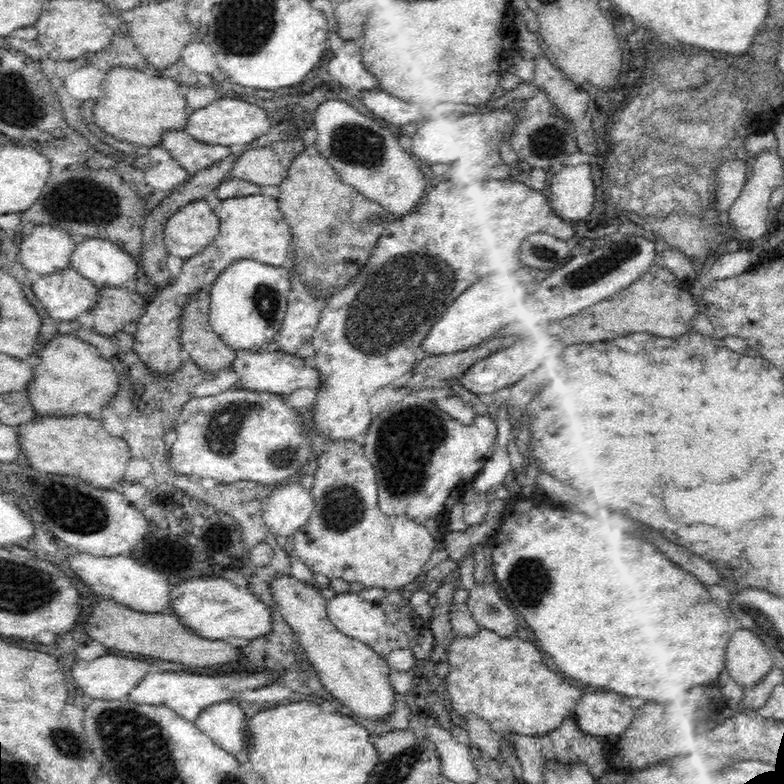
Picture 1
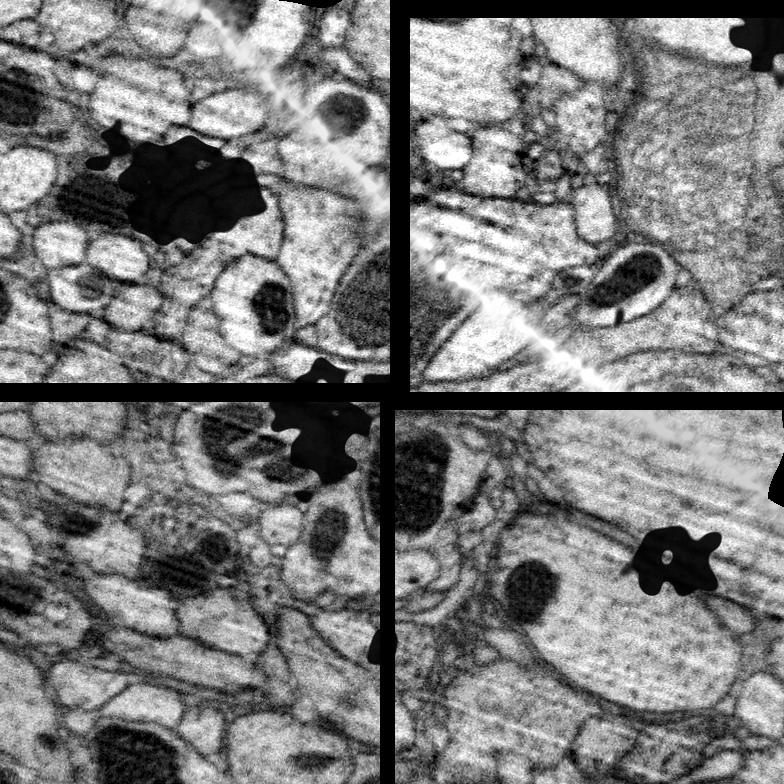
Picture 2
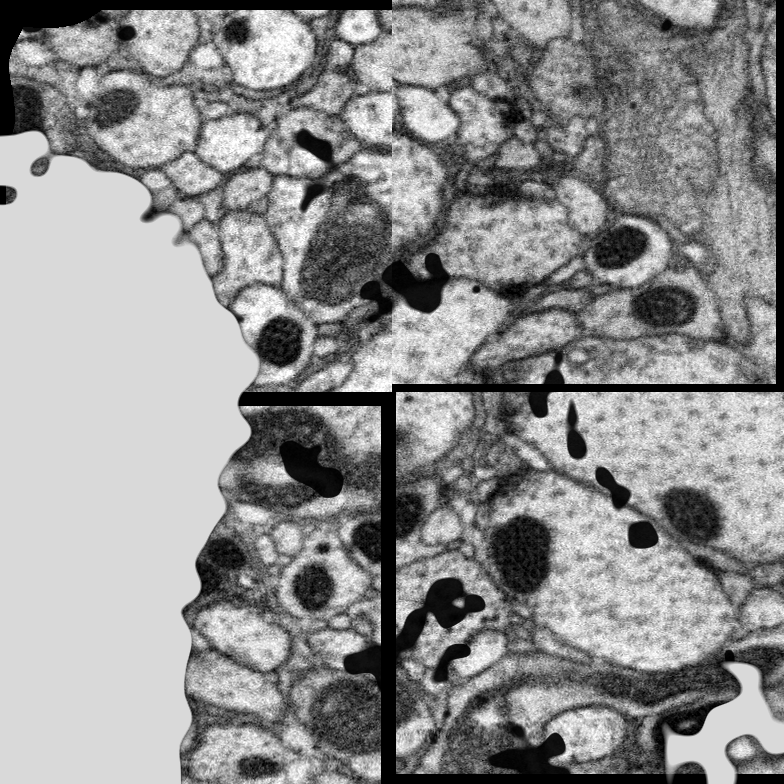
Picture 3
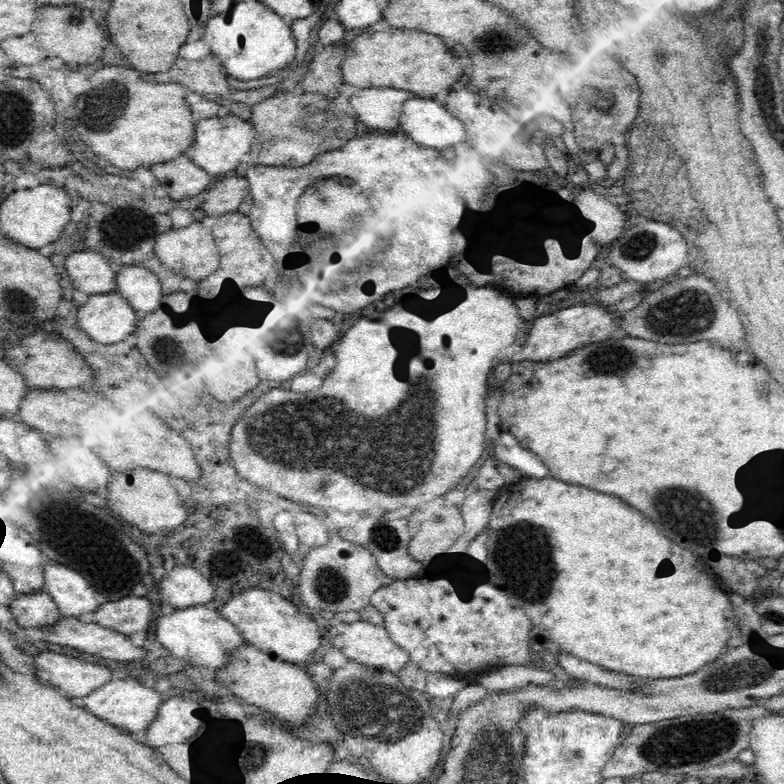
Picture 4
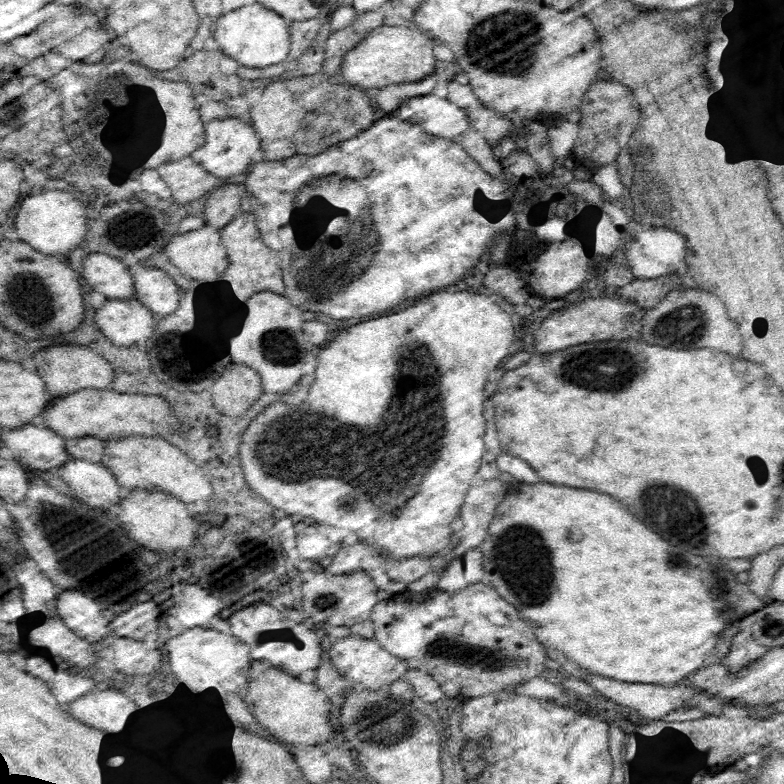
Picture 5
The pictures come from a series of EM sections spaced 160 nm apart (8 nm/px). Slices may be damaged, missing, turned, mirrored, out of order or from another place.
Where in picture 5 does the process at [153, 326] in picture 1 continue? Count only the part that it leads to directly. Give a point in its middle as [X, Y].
[253, 268]

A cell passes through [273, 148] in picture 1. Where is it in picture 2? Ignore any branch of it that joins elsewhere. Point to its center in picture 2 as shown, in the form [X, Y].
[261, 159]

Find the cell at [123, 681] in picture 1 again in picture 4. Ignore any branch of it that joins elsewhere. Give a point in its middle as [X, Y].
[77, 679]

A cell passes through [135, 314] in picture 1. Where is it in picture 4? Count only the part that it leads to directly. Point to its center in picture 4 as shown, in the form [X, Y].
[175, 340]

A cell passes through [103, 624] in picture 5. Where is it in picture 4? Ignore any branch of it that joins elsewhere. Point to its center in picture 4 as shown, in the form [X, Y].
[71, 591]

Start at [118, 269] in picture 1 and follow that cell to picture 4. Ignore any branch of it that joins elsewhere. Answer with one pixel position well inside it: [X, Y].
[139, 286]

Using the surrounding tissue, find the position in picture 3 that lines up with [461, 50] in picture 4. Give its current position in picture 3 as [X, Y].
[459, 37]

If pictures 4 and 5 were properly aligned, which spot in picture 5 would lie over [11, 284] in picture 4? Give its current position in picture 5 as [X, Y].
[17, 280]

